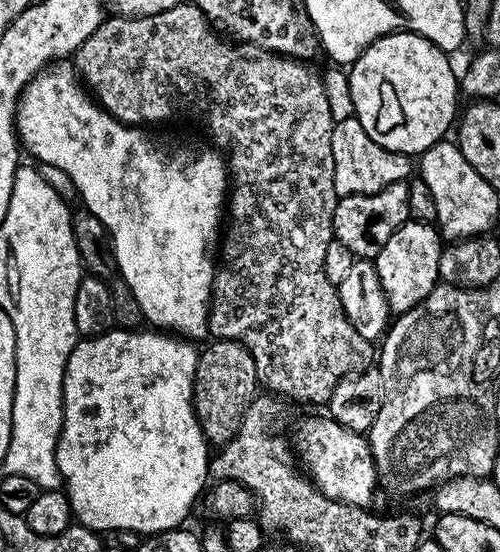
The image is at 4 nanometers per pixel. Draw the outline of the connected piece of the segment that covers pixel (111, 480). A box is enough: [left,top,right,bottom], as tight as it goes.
[56,328,210,536]

